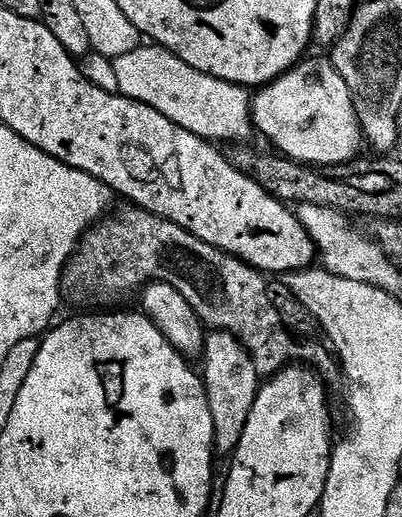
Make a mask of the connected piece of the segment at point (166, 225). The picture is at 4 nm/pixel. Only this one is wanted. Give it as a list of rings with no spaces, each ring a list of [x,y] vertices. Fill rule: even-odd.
[[[123,204],[123,207],[117,210],[100,218],[83,235],[75,255],[67,261],[67,266],[63,270],[61,291],[66,301],[68,298],[73,305],[83,306],[79,308],[90,307],[87,306],[90,302],[95,305],[92,306],[95,308],[119,308],[122,307],[119,305],[122,304],[123,297],[130,290],[138,291],[150,283],[164,282],[177,288],[177,292],[181,292],[181,296],[189,300],[193,312],[199,317],[204,327],[211,330],[224,330],[237,338],[249,352],[260,376],[277,374],[280,370],[292,365],[293,360],[302,360],[310,364],[323,376],[327,376],[331,369],[336,369],[336,359],[326,349],[323,351],[319,346],[302,346],[301,343],[295,342],[294,336],[287,331],[278,308],[271,303],[271,298],[267,295],[269,278],[264,271],[256,270],[254,266],[242,262],[240,258],[235,258],[232,254],[225,253],[224,250],[213,248],[213,244],[205,244],[205,240],[197,240],[197,236],[185,232],[185,228],[173,224],[168,218],[150,214],[148,210],[130,204]]]

